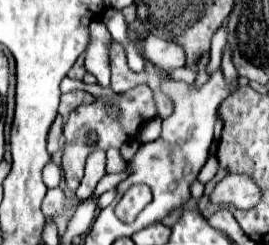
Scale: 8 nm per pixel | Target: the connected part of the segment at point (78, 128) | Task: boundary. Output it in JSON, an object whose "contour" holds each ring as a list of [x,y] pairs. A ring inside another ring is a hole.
{"contour":[[[138,85],[130,91],[114,95],[114,97],[96,97],[94,103],[74,109],[68,117],[68,121],[64,123],[66,145],[64,145],[64,155],[62,155],[62,169],[64,169],[64,181],[66,181],[68,189],[76,191],[74,185],[82,181],[84,163],[92,151],[96,151],[96,149],[106,151],[110,147],[120,149],[124,143],[134,141],[142,123],[154,119],[156,115],[158,115],[156,101],[154,101],[152,89],[148,89],[148,85]],[[108,107],[114,107],[118,117],[110,117]]]}

